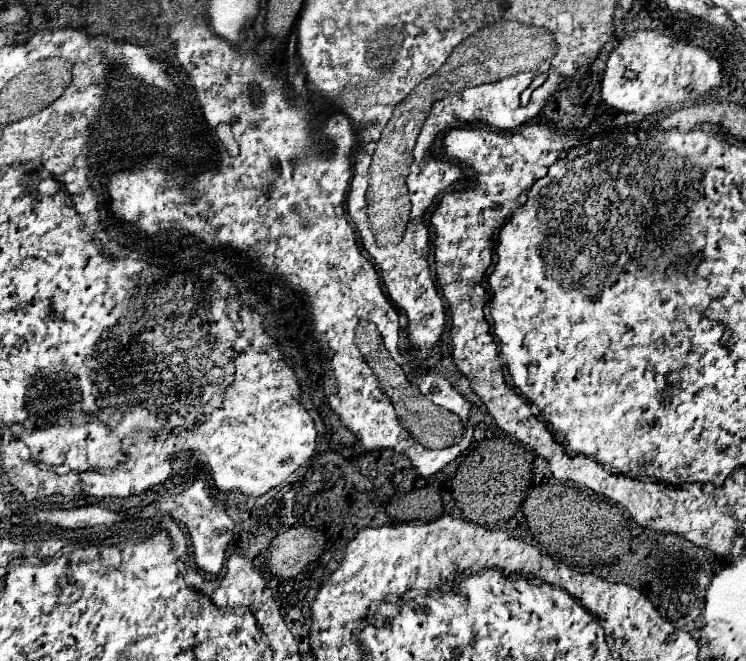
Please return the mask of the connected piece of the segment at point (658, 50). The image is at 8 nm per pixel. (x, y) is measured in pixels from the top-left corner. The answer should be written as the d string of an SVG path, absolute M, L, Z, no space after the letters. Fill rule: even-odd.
M639 29L623 37L611 51L603 81L601 99L619 111L655 115L673 105L693 103L721 83L721 65L705 49L679 41L659 31Z

